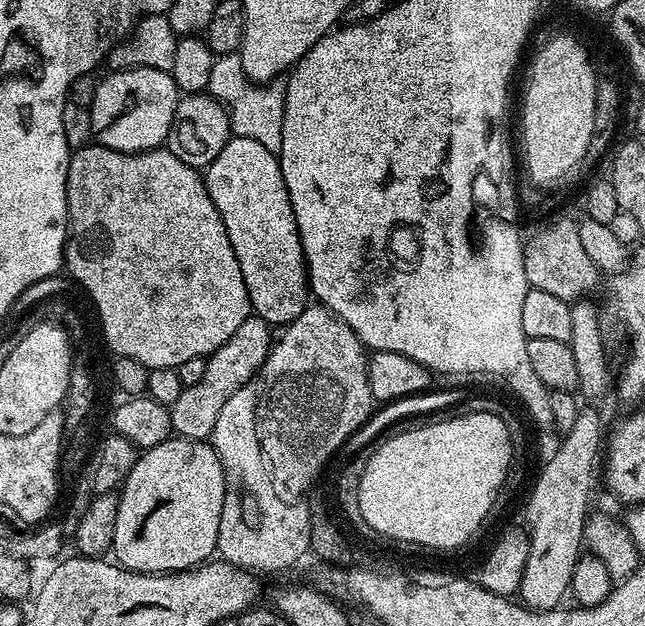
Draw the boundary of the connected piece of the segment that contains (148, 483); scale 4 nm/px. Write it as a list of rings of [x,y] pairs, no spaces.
[[[169,438],[158,446],[141,451],[136,457],[136,465],[118,492],[120,501],[118,518],[114,522],[111,555],[121,568],[153,574],[186,572],[211,561],[216,552],[218,518],[222,518],[225,491],[224,467],[211,443]]]

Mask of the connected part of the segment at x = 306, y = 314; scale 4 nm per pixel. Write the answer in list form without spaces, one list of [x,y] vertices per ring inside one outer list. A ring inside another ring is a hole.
[[[323,306],[305,308],[301,316],[281,332],[284,333],[281,336],[279,333],[262,369],[264,388],[262,384],[262,395],[256,405],[256,429],[264,463],[268,465],[268,475],[273,485],[289,497],[300,498],[321,479],[328,459],[336,451],[339,453],[343,449],[347,439],[374,412],[368,377],[369,353],[358,334],[354,334],[354,330],[346,322]]]

